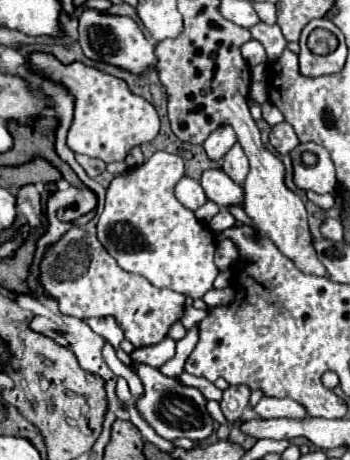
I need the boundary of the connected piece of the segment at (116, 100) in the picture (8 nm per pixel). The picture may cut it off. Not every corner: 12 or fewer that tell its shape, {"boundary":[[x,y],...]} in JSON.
{"boundary":[[33,53],[67,85],[67,145],[105,163],[157,135],[155,107],[125,81]]}

